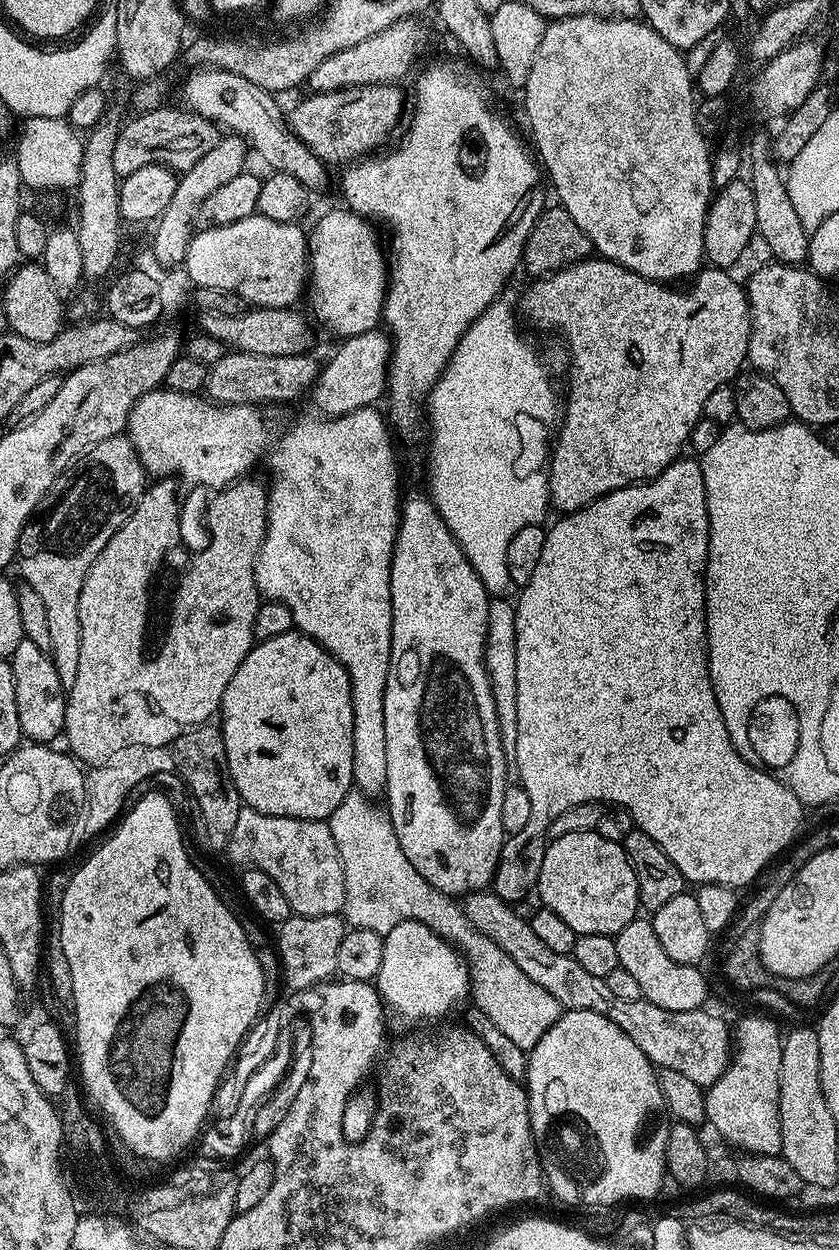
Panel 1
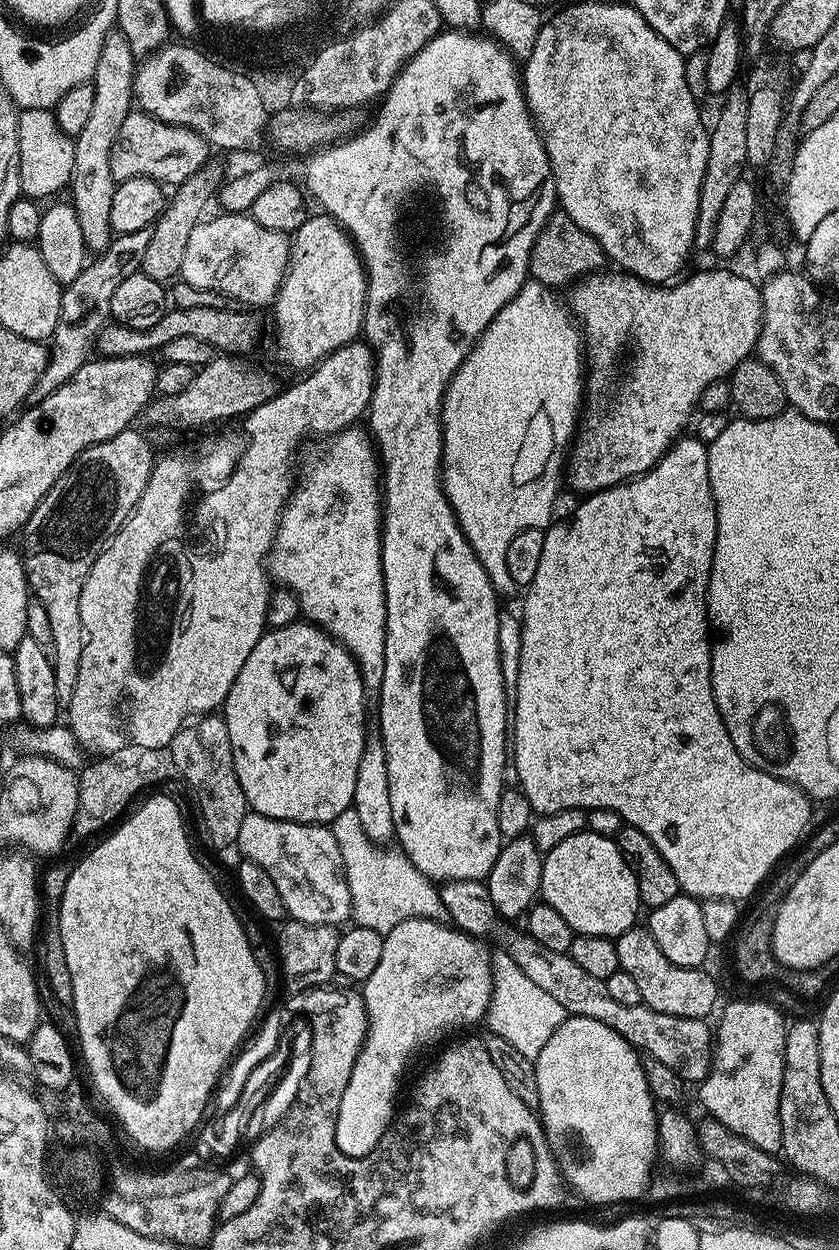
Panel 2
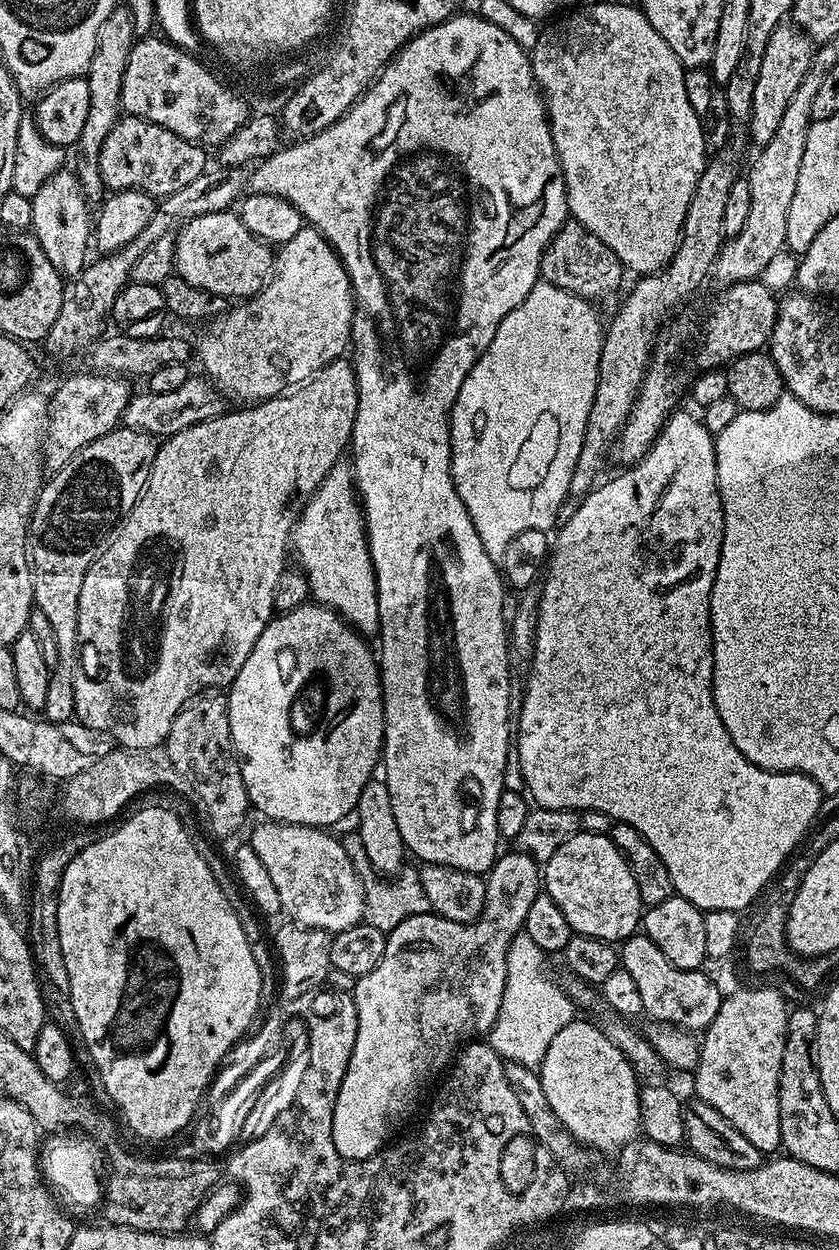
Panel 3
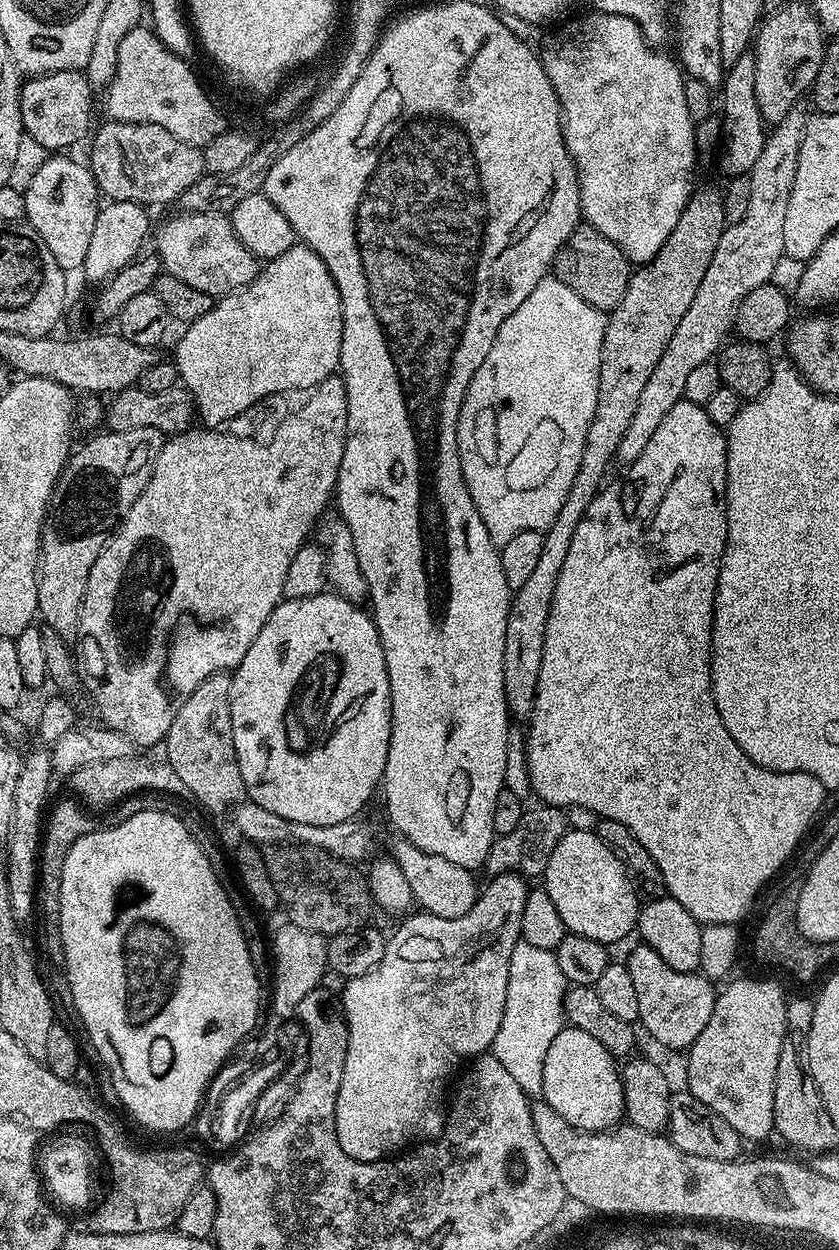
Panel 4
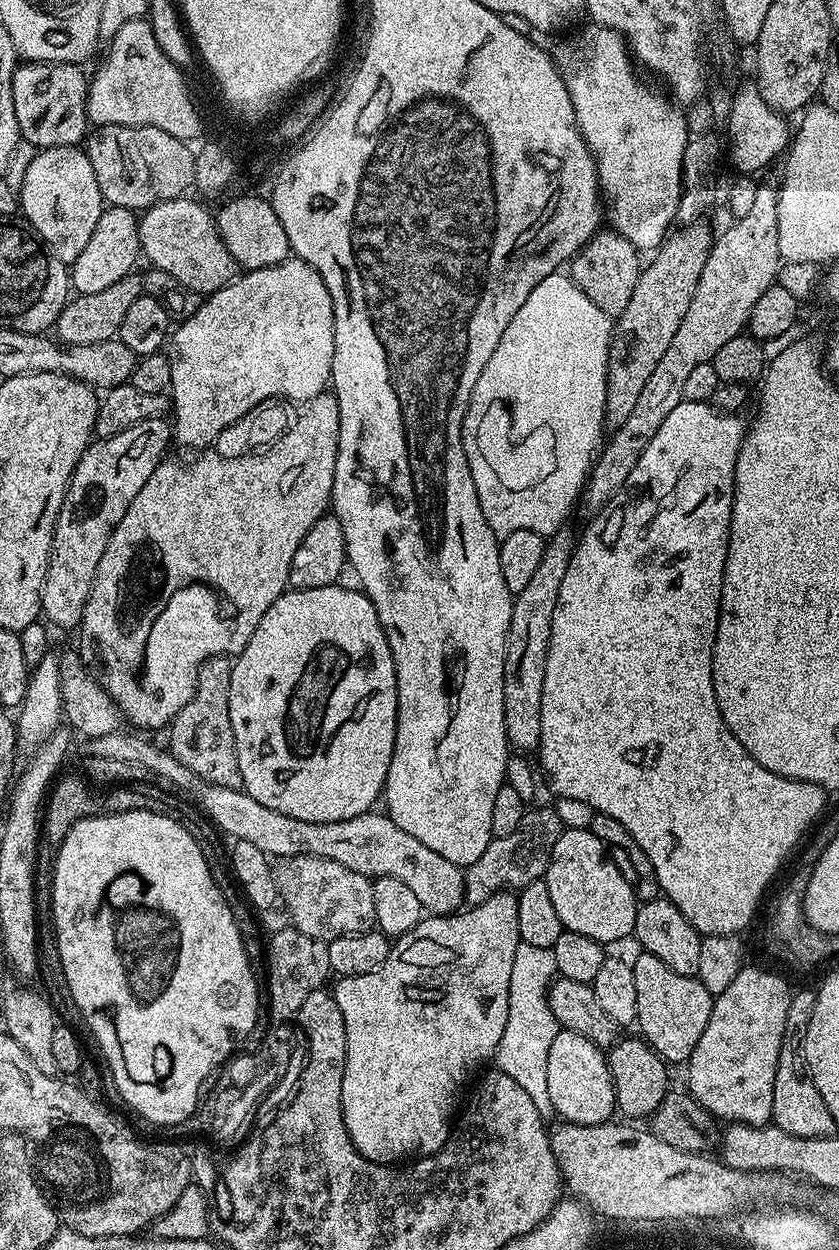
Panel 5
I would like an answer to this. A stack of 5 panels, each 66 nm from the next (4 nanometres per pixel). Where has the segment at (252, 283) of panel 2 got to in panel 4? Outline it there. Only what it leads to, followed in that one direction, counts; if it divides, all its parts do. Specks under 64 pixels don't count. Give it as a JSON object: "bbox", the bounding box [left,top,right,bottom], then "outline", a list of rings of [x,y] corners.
{"bbox":[154,212,256,298],"outline":[[[184,212],[179,215],[154,232],[154,252],[160,257],[163,271],[174,278],[182,278],[186,286],[194,286],[194,290],[202,290],[213,298],[245,288],[256,277],[256,256],[242,246],[227,215],[214,212]]]}

